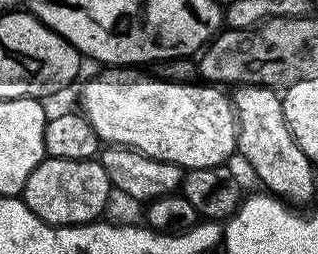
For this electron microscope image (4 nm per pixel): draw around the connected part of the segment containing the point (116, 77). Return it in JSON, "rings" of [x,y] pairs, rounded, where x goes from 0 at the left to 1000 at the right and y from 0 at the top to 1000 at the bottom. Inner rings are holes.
{"rings":[[[355,256],[318,272],[296,311],[280,311],[255,343],[252,433],[286,476],[286,508],[314,539],[321,567],[362,579],[415,579],[462,618],[563,650],[575,665],[597,657],[689,657],[723,638],[745,591],[745,441],[733,433],[733,398],[708,374],[692,339],[601,327],[541,327],[497,311],[478,287],[421,272],[406,256]]]}

